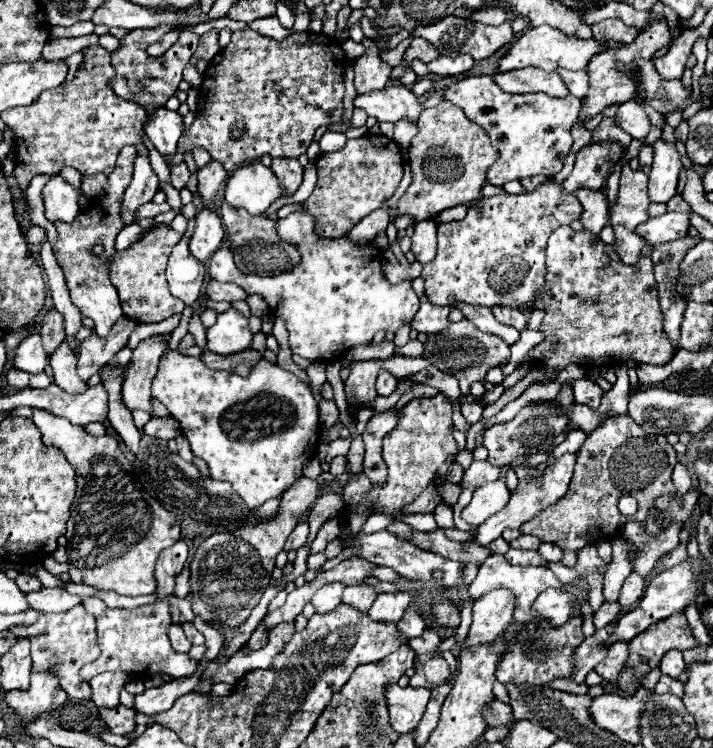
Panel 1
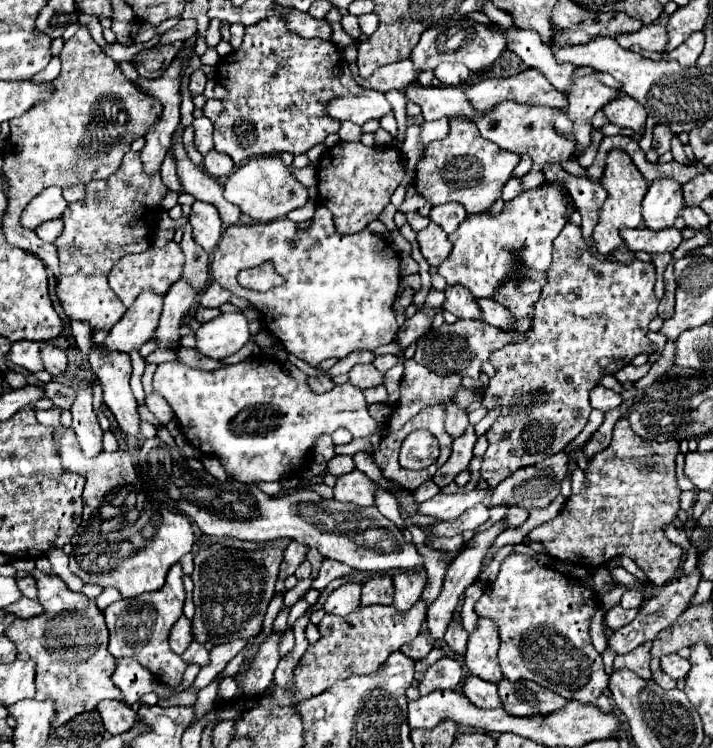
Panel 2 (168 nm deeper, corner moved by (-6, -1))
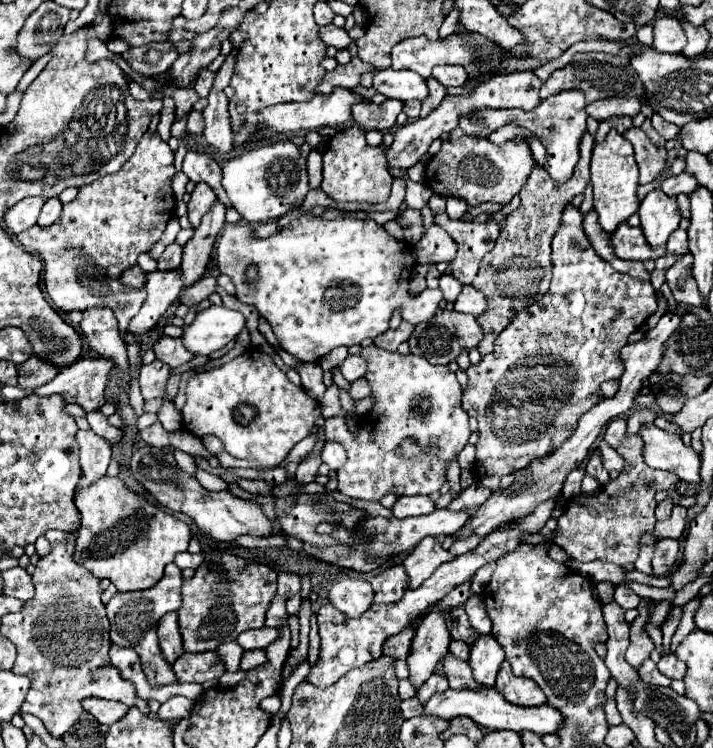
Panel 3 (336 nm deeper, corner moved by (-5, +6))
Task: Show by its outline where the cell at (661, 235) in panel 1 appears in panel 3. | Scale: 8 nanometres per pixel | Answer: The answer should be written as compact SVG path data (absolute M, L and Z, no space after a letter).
M628 223L620 225L612 233L612 245L620 259L658 259L666 253L666 245L658 245L652 249L648 241L644 241L644 233L640 227L630 227Z

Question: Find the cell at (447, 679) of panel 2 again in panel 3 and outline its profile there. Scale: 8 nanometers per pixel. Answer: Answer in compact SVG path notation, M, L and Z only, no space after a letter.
M432 673L430 679L418 689L418 699L420 699L420 703L426 703L430 699L430 695L442 693L446 689L448 689L448 679L442 673Z

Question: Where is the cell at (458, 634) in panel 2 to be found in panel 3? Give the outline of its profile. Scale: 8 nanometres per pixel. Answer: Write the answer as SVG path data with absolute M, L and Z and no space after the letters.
M452 639L452 641L450 641L450 653L452 653L454 657L460 657L460 659L468 661L470 647L468 647L466 641L456 641L456 639Z

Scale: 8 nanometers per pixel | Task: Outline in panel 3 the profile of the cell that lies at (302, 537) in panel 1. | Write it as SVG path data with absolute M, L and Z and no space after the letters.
M278 571L278 595L288 599L300 591L300 575L290 571Z

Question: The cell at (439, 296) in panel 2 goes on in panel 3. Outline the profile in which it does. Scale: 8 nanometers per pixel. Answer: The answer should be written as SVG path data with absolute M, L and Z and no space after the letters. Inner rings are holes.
M300 217L280 233L272 237L254 237L254 229L248 225L228 225L216 243L218 271L228 275L236 287L236 297L242 303L252 303L258 313L272 325L282 349L300 361L320 361L326 353L340 345L356 345L368 337L378 337L388 331L388 321L394 309L401 310L402 319L418 325L434 317L438 303L443 299L439 288L426 288L418 296L408 295L408 277L414 267L414 259L404 241L394 239L372 219L332 219ZM256 265L260 279L256 285L244 281L244 269Z

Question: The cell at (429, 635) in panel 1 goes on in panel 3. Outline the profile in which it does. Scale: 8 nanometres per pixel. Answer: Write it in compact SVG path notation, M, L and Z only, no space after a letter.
M414 629L402 631L396 637L386 639L384 643L384 653L386 655L394 655L398 659L406 659L406 655L410 653L410 645L412 645L412 637L414 637Z

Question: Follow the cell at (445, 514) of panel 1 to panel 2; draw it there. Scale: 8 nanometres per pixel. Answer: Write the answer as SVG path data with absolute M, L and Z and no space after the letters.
M475 488L469 494L463 494L463 492L457 492L457 494L437 494L435 498L423 502L419 506L419 512L427 514L431 518L451 520L451 518L461 516L467 508L471 508L471 506L475 506L479 502L485 502L487 496L489 496L489 492L487 490L479 490L479 488Z

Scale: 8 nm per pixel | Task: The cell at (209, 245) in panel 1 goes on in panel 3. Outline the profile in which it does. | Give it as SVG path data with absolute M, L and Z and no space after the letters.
M198 183L196 189L192 191L192 199L188 203L188 219L192 223L192 227L196 229L200 225L200 219L204 213L208 213L208 209L216 203L216 195L214 191L206 185L206 183Z

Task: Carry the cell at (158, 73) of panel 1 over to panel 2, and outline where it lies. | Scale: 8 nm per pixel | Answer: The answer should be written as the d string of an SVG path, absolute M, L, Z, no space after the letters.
M181 18L175 28L171 28L169 32L163 34L163 38L161 38L159 44L173 44L175 40L189 40L195 32L197 32L197 22Z

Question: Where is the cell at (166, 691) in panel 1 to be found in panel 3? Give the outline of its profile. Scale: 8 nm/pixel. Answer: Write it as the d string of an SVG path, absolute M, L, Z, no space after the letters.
M264 627L264 629L254 629L254 631L248 631L248 633L240 633L240 637L236 639L236 643L248 651L248 649L262 649L262 647L268 647L274 639L278 639L278 629L274 627Z

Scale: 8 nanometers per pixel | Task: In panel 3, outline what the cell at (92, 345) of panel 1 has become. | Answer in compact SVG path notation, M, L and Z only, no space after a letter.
M152 271L146 275L146 301L142 303L140 311L132 317L128 331L134 335L148 333L164 311L178 299L182 291L182 281L178 271Z

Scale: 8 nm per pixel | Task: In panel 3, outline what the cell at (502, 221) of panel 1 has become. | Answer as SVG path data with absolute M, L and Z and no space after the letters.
M440 213L436 217L436 223L444 227L458 243L458 255L450 263L452 275L464 285L472 283L482 257L492 249L496 237L500 235L502 223L474 223L470 219L450 219L446 213Z

